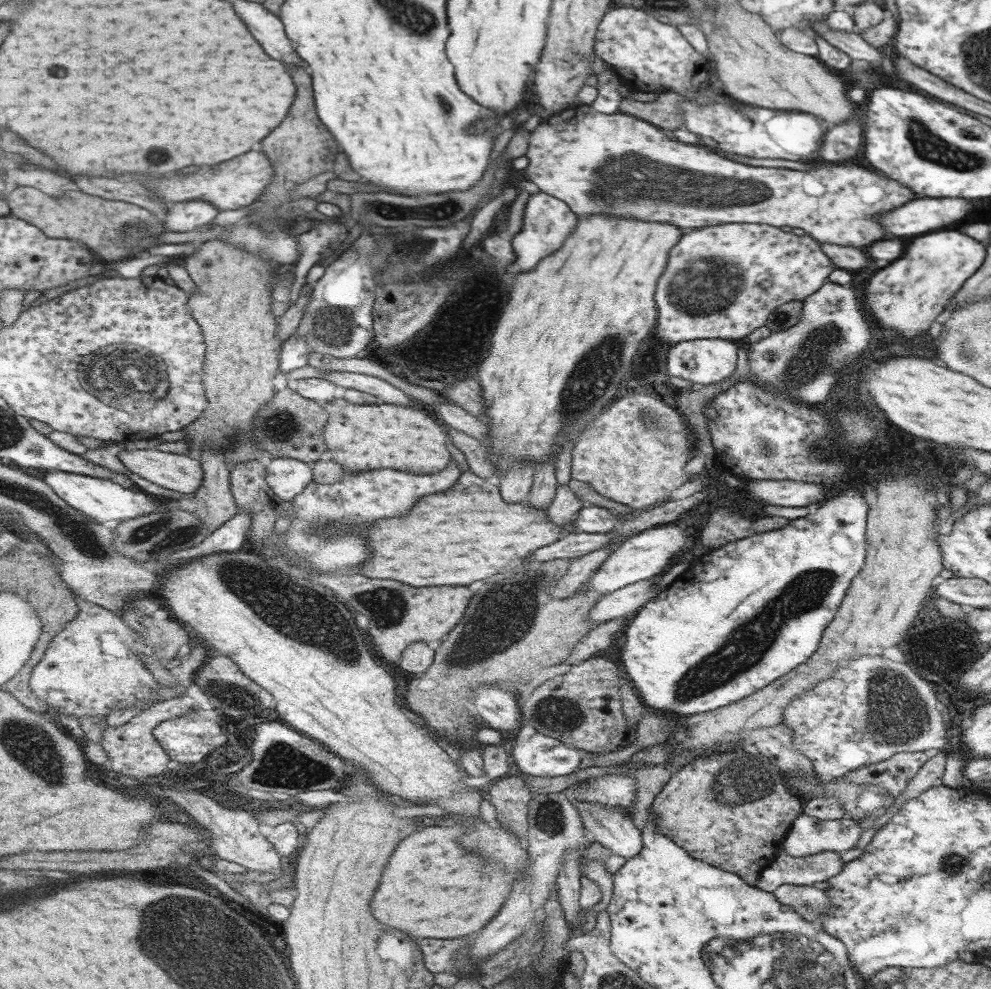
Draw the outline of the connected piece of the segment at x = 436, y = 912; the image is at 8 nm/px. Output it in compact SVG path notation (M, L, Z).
M429 826L407 840L401 840L401 844L397 844L397 852L393 852L393 860L389 860L389 868L385 868L385 876L381 876L381 888L377 888L377 896L373 896L373 916L387 926L419 938L459 938L481 930L509 896L513 874L481 866L479 856L467 854L465 848L457 846L455 838L461 834L461 826Z

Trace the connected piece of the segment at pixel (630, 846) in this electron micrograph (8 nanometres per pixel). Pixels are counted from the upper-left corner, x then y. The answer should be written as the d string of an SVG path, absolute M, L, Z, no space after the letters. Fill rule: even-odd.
M601 803L573 804L592 842L608 848L612 854L631 859L642 849L642 840L628 813L617 812ZM615 811L615 812L613 812Z

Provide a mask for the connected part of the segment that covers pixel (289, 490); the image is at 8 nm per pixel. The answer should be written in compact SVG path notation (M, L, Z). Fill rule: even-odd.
M281 457L267 462L267 483L282 503L291 501L313 483L313 468L299 459Z

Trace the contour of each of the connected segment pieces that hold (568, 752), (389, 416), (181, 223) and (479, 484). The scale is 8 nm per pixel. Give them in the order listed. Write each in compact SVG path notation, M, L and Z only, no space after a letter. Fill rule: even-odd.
M536 731L529 738L517 739L516 743L513 743L513 762L517 770L519 770L520 776L535 776L535 778L545 778L545 776L565 776L565 774L571 774L571 772L577 770L579 763L587 753L577 748L568 747L565 744L561 744L559 740L550 738L545 733Z
M344 398L325 403L330 414L324 434L324 439L328 443L326 456L339 463L343 472L367 472L367 470L375 470L375 468L397 468L399 472L436 473L447 467L449 452L445 448L445 442L447 442L445 432L427 414L413 410L413 408L389 406L389 404L357 406Z
M177 202L164 216L165 227L170 232L191 232L210 224L219 216L219 209L213 202Z
M463 471L460 479L447 491L421 496L419 500L413 502L417 505L417 508L411 508L413 512L403 516L376 519L376 524L369 524L369 528L365 528L365 540L369 540L369 548L373 548L373 560L369 560L369 564L361 564L365 568L357 568L359 570L357 573L369 578L401 580L403 584L419 588L467 586L471 582L477 582L489 576L496 578L507 576L507 572L513 574L522 571L529 554L546 544L556 542L559 538L559 527L547 517L545 510L537 512L533 510L532 505L521 506L521 504L505 504L505 502L500 495L499 485L494 480L485 480L473 476L471 471ZM406 518L411 518L411 524L413 526L417 524L417 526L411 528L409 523L405 523Z

